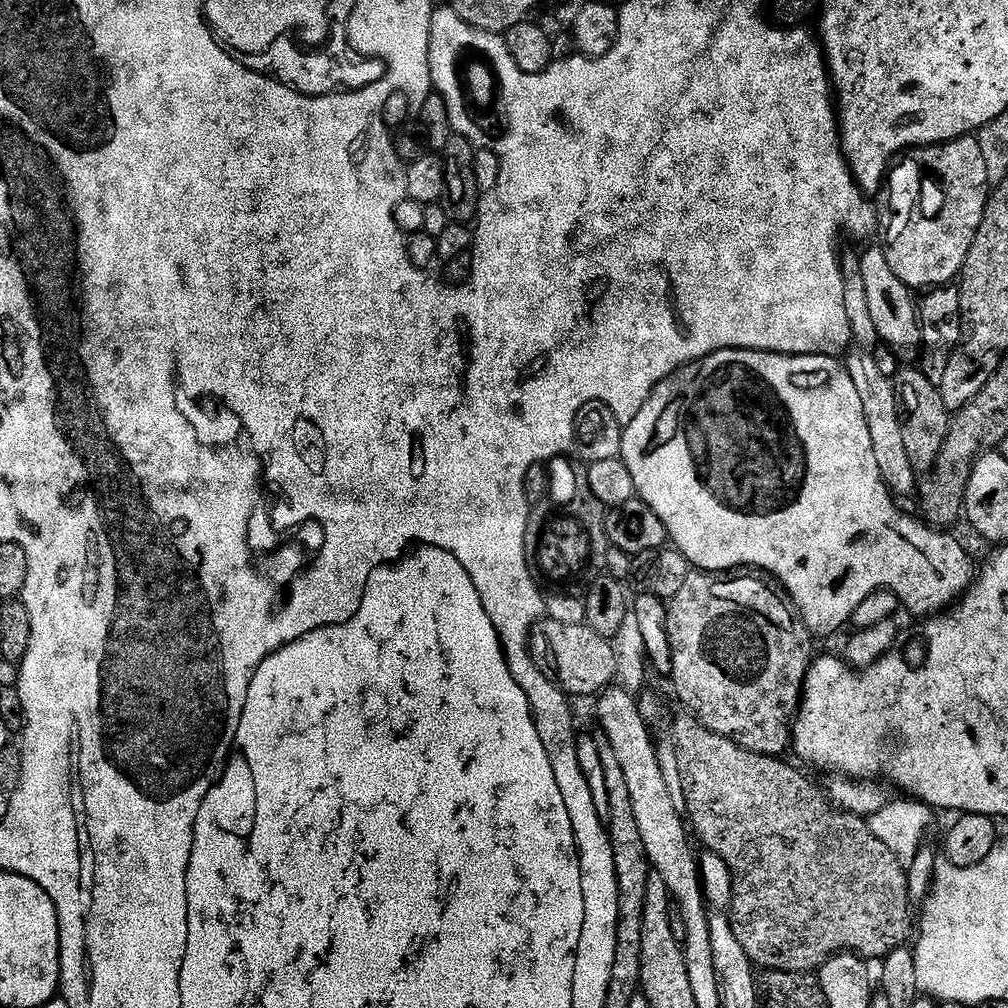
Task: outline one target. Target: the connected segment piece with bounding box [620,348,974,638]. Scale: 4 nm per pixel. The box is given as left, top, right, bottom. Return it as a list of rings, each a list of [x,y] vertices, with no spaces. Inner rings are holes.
[[[727,348],[721,352],[712,352],[701,360],[695,360],[692,364],[685,364],[674,374],[667,376],[652,391],[650,398],[646,398],[642,410],[638,410],[635,418],[624,428],[624,441],[620,447],[620,456],[624,461],[626,470],[630,470],[630,478],[634,478],[636,496],[643,500],[646,506],[650,506],[650,510],[654,510],[654,514],[658,514],[658,518],[662,518],[662,526],[666,526],[669,541],[677,551],[685,556],[693,569],[713,574],[728,574],[733,570],[760,570],[756,568],[765,568],[769,572],[769,574],[767,573],[769,577],[777,576],[780,579],[781,585],[779,584],[779,587],[786,593],[787,599],[794,605],[795,611],[804,621],[804,625],[813,637],[828,636],[831,632],[838,631],[844,623],[847,625],[852,619],[854,610],[858,610],[858,606],[862,606],[862,598],[874,594],[879,588],[889,588],[900,599],[903,611],[908,611],[912,616],[920,616],[919,618],[931,618],[945,611],[953,602],[959,601],[973,582],[974,564],[972,568],[972,556],[954,537],[948,536],[952,534],[932,527],[931,524],[915,515],[913,515],[914,517],[907,516],[906,513],[900,512],[899,506],[895,504],[897,501],[894,499],[893,493],[889,492],[888,483],[882,478],[882,474],[878,470],[878,458],[874,458],[874,442],[870,442],[870,426],[866,426],[866,414],[862,410],[862,398],[858,398],[858,390],[854,387],[854,378],[850,378],[847,367],[839,359],[830,356],[785,356],[778,352],[747,352],[744,348]]]

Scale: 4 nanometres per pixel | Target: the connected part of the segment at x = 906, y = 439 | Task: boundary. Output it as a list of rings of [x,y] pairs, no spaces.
[[[919,367],[904,368],[894,376],[896,401],[900,407],[902,422],[902,443],[906,446],[906,455],[910,458],[910,466],[918,474],[929,472],[942,450],[942,442],[946,442],[950,410],[942,402],[939,387],[926,378]]]

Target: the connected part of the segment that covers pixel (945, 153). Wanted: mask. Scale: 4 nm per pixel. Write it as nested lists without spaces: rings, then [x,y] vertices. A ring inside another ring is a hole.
[[[975,135],[959,136],[956,140],[947,140],[945,144],[909,151],[899,163],[886,177],[888,208],[892,211],[882,241],[886,262],[890,262],[890,270],[898,274],[909,290],[931,290],[951,285],[960,275],[966,254],[970,254],[970,246],[974,246],[974,234],[978,234],[978,226],[982,226],[988,205],[990,185],[986,158],[982,158],[982,146]]]

